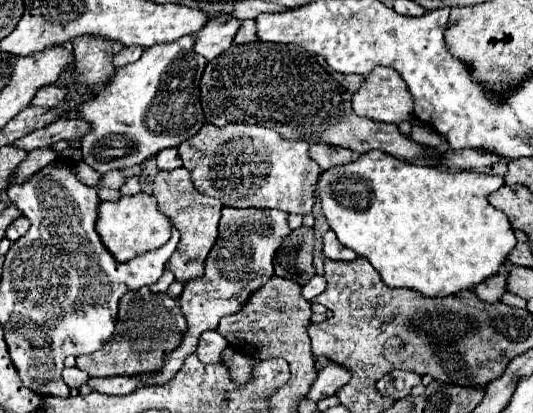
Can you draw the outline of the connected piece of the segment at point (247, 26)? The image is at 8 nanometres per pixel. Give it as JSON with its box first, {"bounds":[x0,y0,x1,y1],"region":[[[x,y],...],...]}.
{"bounds":[235,19,259,45],"region":[[[245,19],[241,23],[241,29],[235,35],[235,43],[237,45],[245,45],[245,43],[255,43],[255,41],[259,41],[257,23],[255,23],[255,19]]]}

